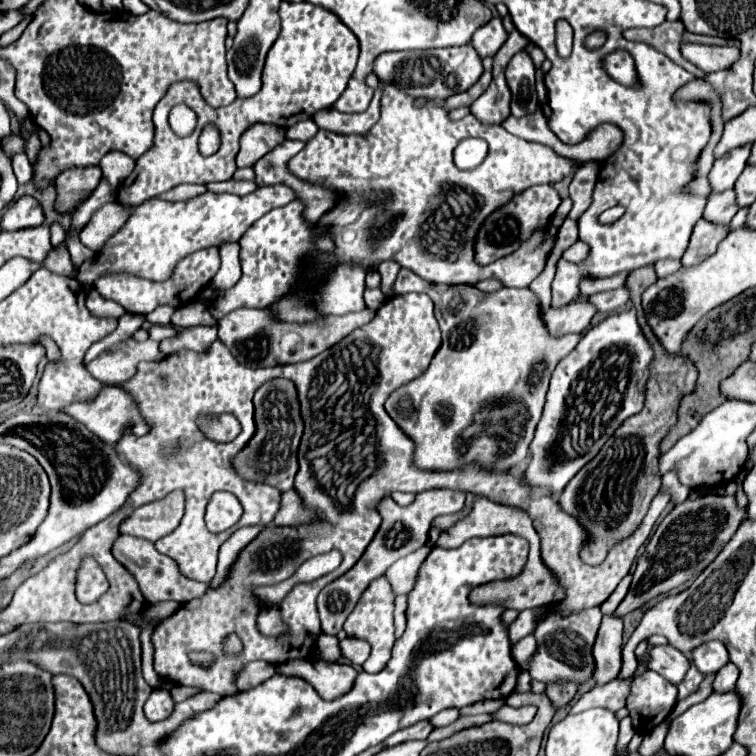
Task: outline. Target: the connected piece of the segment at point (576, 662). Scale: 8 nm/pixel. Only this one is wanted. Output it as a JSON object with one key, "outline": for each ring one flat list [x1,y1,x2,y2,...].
{"outline":[[598,606,566,618,556,614,548,616,548,620,544,620,534,632,538,648,528,662,530,676,540,682,558,682,558,680,576,680,580,684,586,682,594,672,592,646,596,640,596,632,600,628,600,620,602,612]]}

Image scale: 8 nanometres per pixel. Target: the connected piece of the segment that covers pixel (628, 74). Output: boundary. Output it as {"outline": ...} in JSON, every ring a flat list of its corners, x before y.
{"outline":[[624,50,610,52,604,58,604,70,618,84,624,84,624,86,630,86,630,88,632,88,632,84,636,84,636,64,634,64,632,56]]}

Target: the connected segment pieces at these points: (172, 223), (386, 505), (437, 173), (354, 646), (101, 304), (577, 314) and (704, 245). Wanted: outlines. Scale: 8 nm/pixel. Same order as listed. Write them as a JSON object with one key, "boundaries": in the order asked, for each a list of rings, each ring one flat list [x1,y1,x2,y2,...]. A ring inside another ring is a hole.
{"boundaries":[[[282,184,258,188,256,192,252,192,248,196,204,192,204,194,194,196,194,198,184,200,184,202,168,202,168,200,162,200,162,198,150,198,150,200,138,204,132,210,132,216,128,218,128,224,124,224,124,228,120,228,120,232,116,232,116,236,110,236,106,240,106,244,92,258,88,258,80,266,78,282,82,286,86,286,86,288,92,288,94,282,100,276,110,276,110,274,132,274,132,276,138,276,138,278,146,278,146,280,154,280,154,282,164,282,176,270,176,262,180,262,186,254,192,254,196,250,208,248,208,246,220,246,226,240,240,240,242,234,258,218,262,218,266,212,270,212,270,210,274,210,278,206,284,206,284,204,292,202,294,198,296,198,296,194,288,186,282,186]],[[442,488,440,490,420,492,416,496,416,500,406,507,397,505,390,497,384,498,378,506,382,524,380,524,378,532,376,532,376,536,372,538,372,542,368,544,366,552,362,554,362,558,344,576,340,576,334,582,330,582,328,586,324,586,322,592,318,594,318,612,320,612,322,632,336,636,342,630,344,620,354,610,354,606,360,600,360,596,366,590,366,586,372,580,380,578,388,570,388,566,392,566,398,558,418,550,420,546,424,546,427,543,432,518,448,514,448,512,462,512,464,510,464,502,466,502,466,494,464,492,442,490]],[[384,86,382,116,366,136,340,136,318,130,318,134,306,142,304,150,288,162,288,170,296,178,320,184,330,192,340,190,340,204,332,208,332,212,326,212,314,230,314,234,320,236,320,230,328,226,336,248,332,252,314,250,306,256,304,272,296,288,266,308,274,318,284,322,314,322,322,318,312,296,316,286,326,280,336,264,358,264,364,270,376,270,380,262,394,260,434,284,478,284,480,280,496,278,504,286,514,288,528,288,544,270,552,236,564,221,561,216,552,218,548,236,536,234,520,246,520,250,486,266,474,260,474,238,485,219,510,202,510,198,534,184,556,184,584,164,552,152,546,144,526,142,502,126,484,126,472,114,452,122,446,110,436,102,426,108,414,108,412,104,412,96,396,86],[468,136,486,140,488,156,474,170,458,170,452,162,452,148],[455,187,469,188,478,196,476,211,472,194,470,204,464,200,460,210,450,208,448,188]],[[344,638,340,642,340,648,342,648,342,656,350,660,354,666,362,666,370,656,370,644,360,638]],[[96,288,88,290,88,294,86,294,86,308,94,316,114,316,114,318,120,318,120,316,126,314,126,310,120,308,120,304,112,302,112,300,102,300,102,296,96,292]],[[572,302,562,308,550,308,544,314,544,324,550,336,566,336,566,334,580,334,590,326,596,308,590,302]],[[700,218,700,222,692,230,690,244,682,256,682,266,690,268,702,264,702,260,706,260,708,256,712,256,712,252,716,252,716,246,726,238,726,234,728,234,728,226,716,226]]]}

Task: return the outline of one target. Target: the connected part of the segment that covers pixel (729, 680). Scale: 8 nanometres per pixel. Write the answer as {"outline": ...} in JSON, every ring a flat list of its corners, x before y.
{"outline":[[726,664,714,678,714,692,732,692,738,680,738,668,734,664]]}

